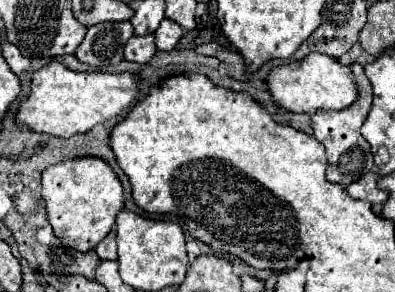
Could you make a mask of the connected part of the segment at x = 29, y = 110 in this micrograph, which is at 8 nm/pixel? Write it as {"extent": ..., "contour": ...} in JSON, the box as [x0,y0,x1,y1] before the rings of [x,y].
{"extent":[16,62,138,138],"contour":[[[50,62],[32,74],[30,92],[16,110],[16,122],[34,132],[70,138],[74,134],[88,132],[100,122],[128,112],[136,102],[138,92],[138,78],[130,72],[74,72],[60,62]]]}

